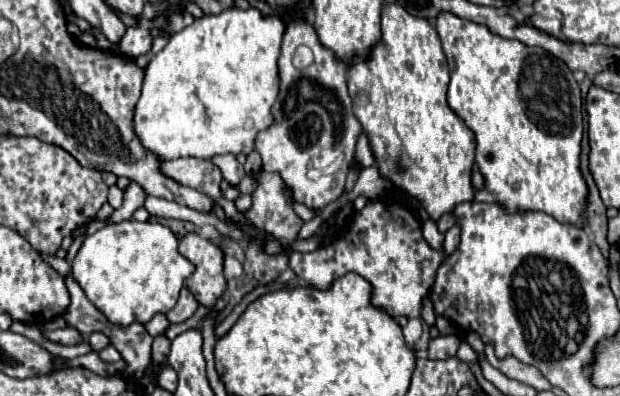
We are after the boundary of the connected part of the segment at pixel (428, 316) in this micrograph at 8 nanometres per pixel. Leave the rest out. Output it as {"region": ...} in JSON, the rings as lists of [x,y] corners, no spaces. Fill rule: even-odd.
{"region":[[[427,296],[423,301],[421,318],[429,325],[429,327],[435,325],[436,314],[429,296]]]}

